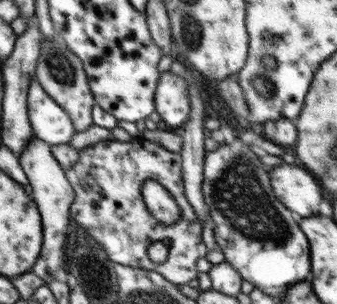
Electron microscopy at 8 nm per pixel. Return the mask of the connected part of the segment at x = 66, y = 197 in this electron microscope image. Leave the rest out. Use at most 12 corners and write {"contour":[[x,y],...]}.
{"contour":[[36,135],[20,156],[45,216],[34,274],[63,281],[75,192],[52,146]]}

